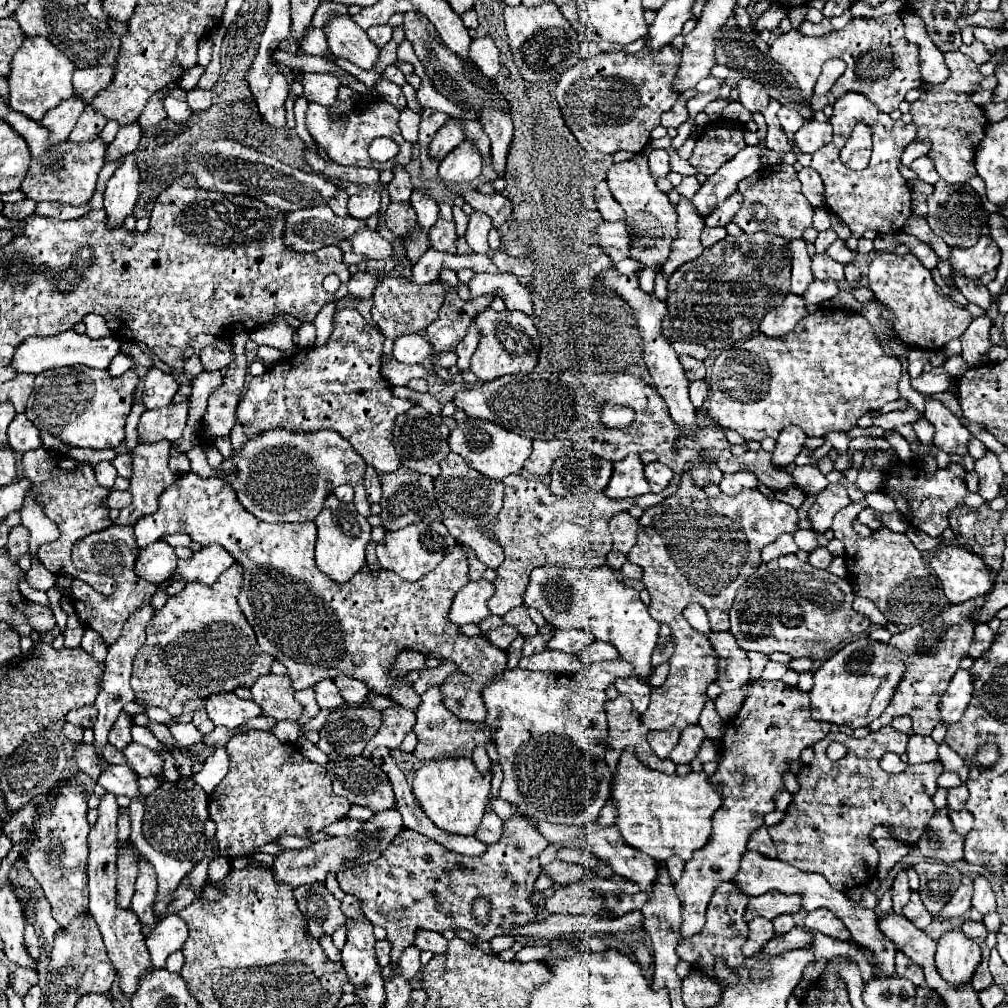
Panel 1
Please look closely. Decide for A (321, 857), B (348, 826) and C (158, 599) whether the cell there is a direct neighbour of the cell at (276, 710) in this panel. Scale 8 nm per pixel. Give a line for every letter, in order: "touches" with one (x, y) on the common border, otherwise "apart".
A: apart
B: apart
C: apart

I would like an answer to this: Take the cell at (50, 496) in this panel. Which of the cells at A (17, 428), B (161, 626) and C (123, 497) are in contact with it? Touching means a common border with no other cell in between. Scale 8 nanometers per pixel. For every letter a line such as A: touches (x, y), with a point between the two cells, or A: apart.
A: touches (32, 449)
B: apart
C: touches (105, 501)

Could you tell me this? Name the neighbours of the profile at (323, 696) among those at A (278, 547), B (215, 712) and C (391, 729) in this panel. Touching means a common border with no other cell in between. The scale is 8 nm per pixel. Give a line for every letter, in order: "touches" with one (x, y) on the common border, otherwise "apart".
A: touches (322, 678)
B: apart
C: apart

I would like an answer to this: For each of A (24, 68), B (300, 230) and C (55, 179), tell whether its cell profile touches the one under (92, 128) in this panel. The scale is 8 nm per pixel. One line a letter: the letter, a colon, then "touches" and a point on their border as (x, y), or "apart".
A: apart
B: apart
C: touches (85, 140)

